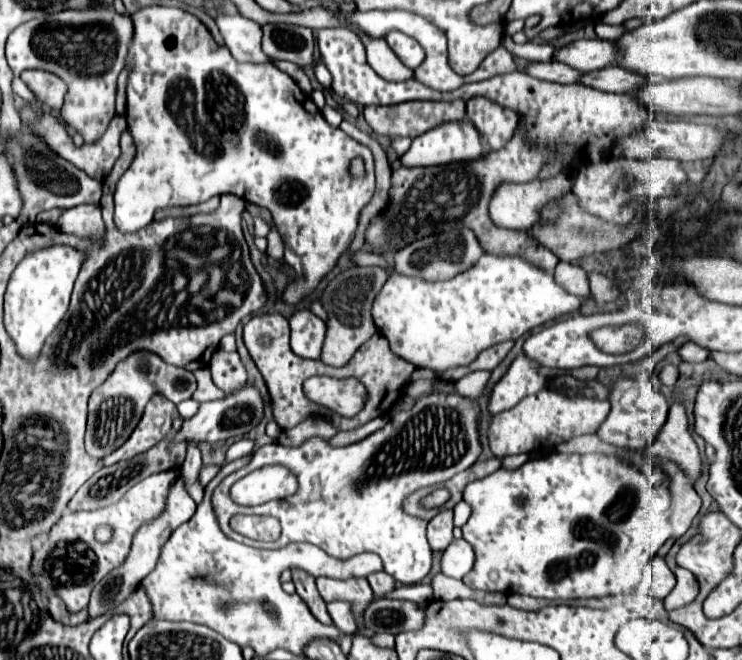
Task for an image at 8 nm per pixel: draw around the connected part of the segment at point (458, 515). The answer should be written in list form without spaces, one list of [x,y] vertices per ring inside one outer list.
[[[461,501],[461,503],[457,503],[453,513],[455,513],[455,527],[463,527],[471,515],[471,507],[465,501]]]

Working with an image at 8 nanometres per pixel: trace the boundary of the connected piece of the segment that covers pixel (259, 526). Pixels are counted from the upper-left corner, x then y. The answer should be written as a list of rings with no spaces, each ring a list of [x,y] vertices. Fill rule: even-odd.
[[[235,515],[231,529],[257,541],[275,541],[281,535],[281,525],[271,515]]]

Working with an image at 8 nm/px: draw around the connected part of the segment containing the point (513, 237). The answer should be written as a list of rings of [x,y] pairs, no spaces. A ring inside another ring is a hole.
[[[515,131],[513,139],[507,147],[499,151],[491,151],[487,157],[471,163],[451,163],[443,167],[413,167],[413,169],[397,169],[391,175],[389,203],[377,213],[367,231],[365,231],[365,249],[373,253],[397,253],[399,249],[415,243],[417,239],[435,235],[439,231],[449,231],[455,227],[467,227],[475,233],[485,253],[491,255],[519,255],[529,259],[539,269],[553,271],[557,265],[557,257],[543,247],[537,239],[533,239],[525,231],[511,231],[495,227],[487,215],[489,199],[495,187],[503,181],[525,183],[537,177],[537,171],[543,167],[543,161],[549,161],[551,153],[529,147],[521,133]]]

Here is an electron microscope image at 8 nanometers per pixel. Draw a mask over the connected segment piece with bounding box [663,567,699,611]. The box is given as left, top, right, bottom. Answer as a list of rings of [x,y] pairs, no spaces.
[[[677,567],[675,575],[677,575],[677,585],[673,587],[673,591],[663,601],[667,611],[673,611],[677,607],[691,603],[691,599],[695,599],[695,595],[699,593],[699,585],[695,583],[695,577],[691,575],[691,571]]]

